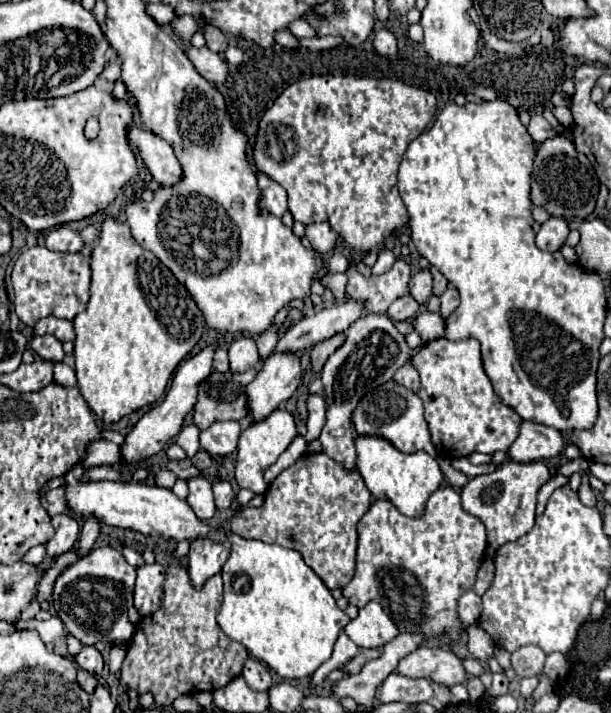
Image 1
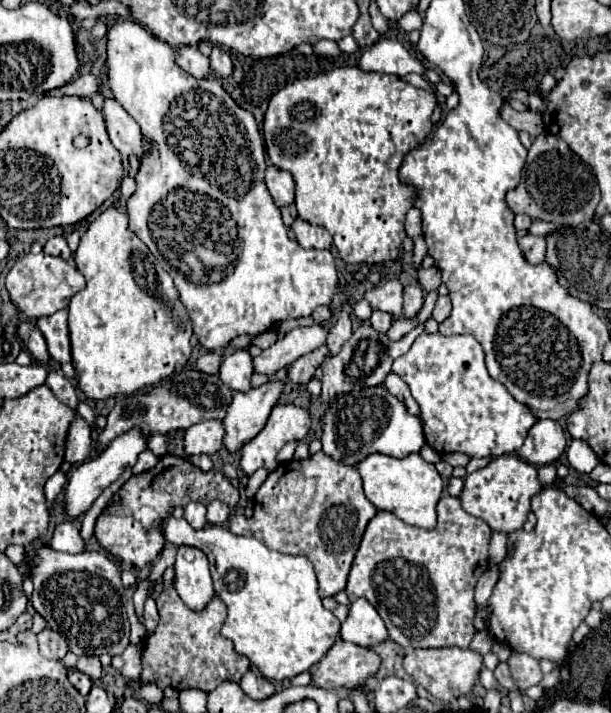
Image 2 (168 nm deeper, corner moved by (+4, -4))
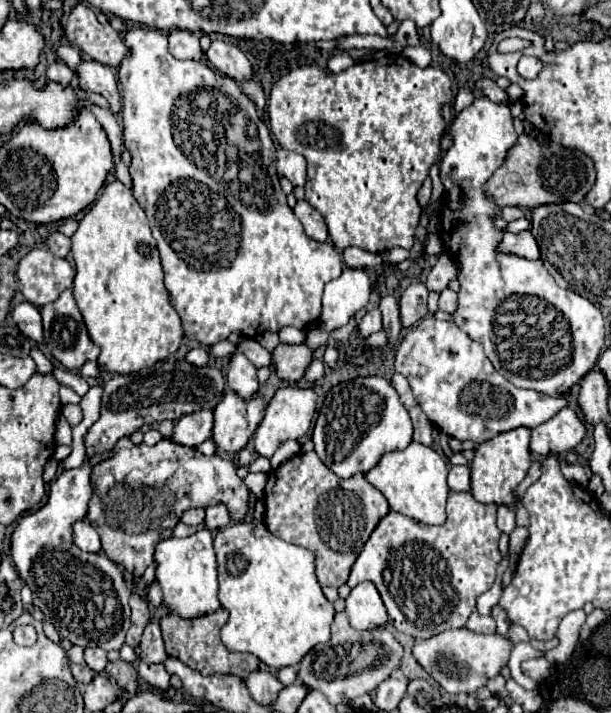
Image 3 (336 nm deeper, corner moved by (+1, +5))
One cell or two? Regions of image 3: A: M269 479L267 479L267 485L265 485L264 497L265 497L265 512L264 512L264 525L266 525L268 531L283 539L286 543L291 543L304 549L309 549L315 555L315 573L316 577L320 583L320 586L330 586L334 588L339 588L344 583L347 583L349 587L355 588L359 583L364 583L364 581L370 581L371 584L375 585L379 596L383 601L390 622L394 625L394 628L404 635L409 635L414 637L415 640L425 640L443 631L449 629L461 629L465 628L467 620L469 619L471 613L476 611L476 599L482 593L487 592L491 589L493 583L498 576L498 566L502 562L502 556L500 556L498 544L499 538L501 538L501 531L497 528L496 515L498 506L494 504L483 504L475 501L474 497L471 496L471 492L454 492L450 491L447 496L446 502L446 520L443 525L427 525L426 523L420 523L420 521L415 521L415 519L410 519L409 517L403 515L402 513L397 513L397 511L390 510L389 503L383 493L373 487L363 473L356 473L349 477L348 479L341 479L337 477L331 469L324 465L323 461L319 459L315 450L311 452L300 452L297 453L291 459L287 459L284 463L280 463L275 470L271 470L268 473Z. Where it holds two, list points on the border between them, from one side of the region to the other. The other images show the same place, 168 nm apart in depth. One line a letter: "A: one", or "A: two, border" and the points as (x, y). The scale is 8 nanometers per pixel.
A: two, border (389, 509), (376, 523), (362, 545), (352, 564), (346, 582)

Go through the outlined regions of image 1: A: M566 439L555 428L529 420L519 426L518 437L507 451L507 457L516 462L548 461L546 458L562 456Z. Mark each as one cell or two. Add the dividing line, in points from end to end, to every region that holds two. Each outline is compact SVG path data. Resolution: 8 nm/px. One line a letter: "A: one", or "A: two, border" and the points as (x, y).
A: one

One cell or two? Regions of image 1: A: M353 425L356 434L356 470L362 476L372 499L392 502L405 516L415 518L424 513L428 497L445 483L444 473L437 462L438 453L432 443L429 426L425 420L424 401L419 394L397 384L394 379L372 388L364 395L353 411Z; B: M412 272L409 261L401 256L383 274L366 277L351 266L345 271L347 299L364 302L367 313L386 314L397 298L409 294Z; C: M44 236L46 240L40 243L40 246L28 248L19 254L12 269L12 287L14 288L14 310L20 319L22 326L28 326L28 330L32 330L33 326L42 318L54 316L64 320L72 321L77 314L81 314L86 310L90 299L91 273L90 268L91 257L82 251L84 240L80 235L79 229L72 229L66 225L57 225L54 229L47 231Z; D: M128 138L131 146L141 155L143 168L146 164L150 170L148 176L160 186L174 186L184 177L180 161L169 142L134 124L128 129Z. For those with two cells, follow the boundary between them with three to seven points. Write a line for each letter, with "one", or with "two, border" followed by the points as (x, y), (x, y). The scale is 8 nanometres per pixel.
A: two, border (356, 434), (381, 435), (401, 451), (415, 452), (422, 450), (436, 459)
B: one
C: two, border (42, 243), (48, 248), (58, 251), (80, 251)
D: one

